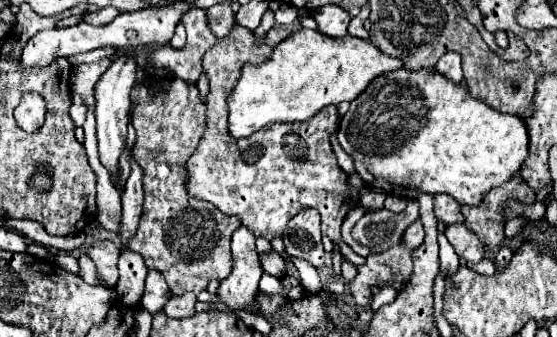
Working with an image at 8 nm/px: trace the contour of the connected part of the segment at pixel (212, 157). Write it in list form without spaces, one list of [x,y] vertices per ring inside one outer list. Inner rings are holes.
[[[237,24],[203,56],[203,70],[211,82],[211,92],[207,96],[207,130],[185,164],[187,192],[193,198],[211,202],[223,214],[239,216],[243,226],[247,226],[255,236],[263,236],[267,240],[281,236],[287,220],[299,214],[299,210],[317,208],[321,214],[323,234],[339,242],[341,254],[359,266],[366,262],[366,258],[357,256],[341,242],[341,222],[351,208],[359,206],[359,196],[357,190],[347,186],[347,174],[337,166],[337,158],[331,150],[329,136],[337,128],[337,108],[325,106],[307,122],[271,124],[249,138],[239,140],[233,140],[223,124],[225,112],[229,110],[227,98],[239,80],[241,68],[245,64],[265,62],[265,56],[271,56],[273,48],[289,36],[291,30],[273,26],[263,46],[251,46],[251,32]]]

